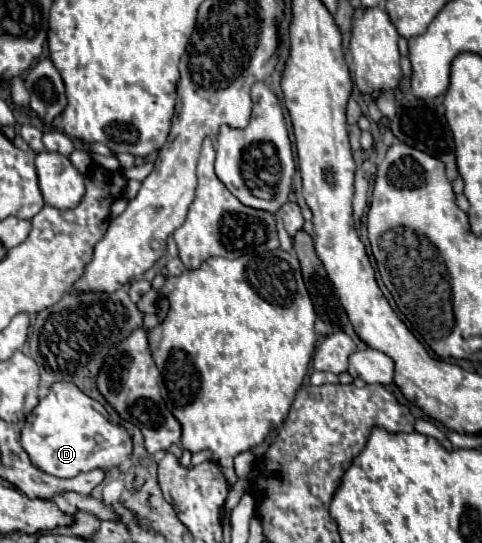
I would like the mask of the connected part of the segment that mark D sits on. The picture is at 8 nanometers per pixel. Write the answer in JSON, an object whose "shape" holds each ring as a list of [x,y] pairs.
{"shape":[[[73,383],[51,385],[47,397],[29,413],[21,431],[21,445],[31,457],[31,463],[41,471],[67,479],[91,469],[113,469],[119,467],[133,451],[131,435],[121,427],[105,419],[91,405],[83,403],[83,393]]]}

